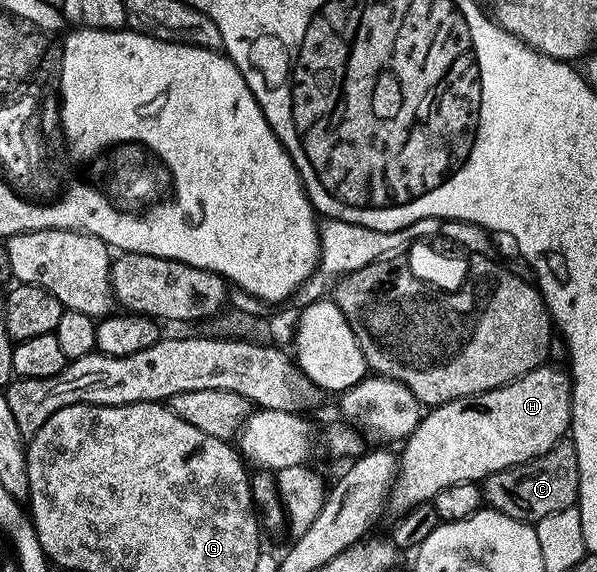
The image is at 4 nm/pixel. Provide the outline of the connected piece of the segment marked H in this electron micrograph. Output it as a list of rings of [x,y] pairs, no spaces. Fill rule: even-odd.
[[[537,367],[520,376],[518,380],[512,380],[495,390],[487,390],[478,396],[464,396],[430,407],[404,441],[405,449],[400,449],[397,477],[393,479],[393,487],[387,501],[388,511],[400,514],[420,504],[430,503],[435,494],[443,490],[443,486],[484,481],[486,476],[534,460],[555,447],[571,428],[573,389],[566,373],[564,376],[559,369],[549,367]]]

